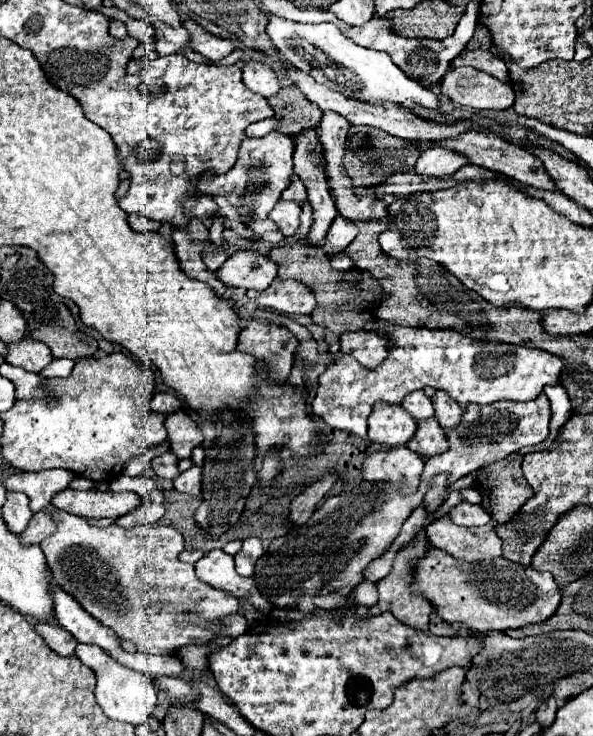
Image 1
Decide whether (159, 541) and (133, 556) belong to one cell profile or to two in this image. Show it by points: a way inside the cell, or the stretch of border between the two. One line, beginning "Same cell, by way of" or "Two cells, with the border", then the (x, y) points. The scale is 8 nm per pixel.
Same cell, by way of (148, 555)

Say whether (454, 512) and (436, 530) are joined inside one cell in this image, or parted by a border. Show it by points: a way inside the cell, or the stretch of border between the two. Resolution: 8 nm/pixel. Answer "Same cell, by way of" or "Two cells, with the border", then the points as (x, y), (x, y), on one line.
Two cells, with the border (449, 519), (451, 519), (453, 523), (456, 523), (457, 525), (463, 527), (480, 527), (483, 525), (488, 525), (492, 522)

